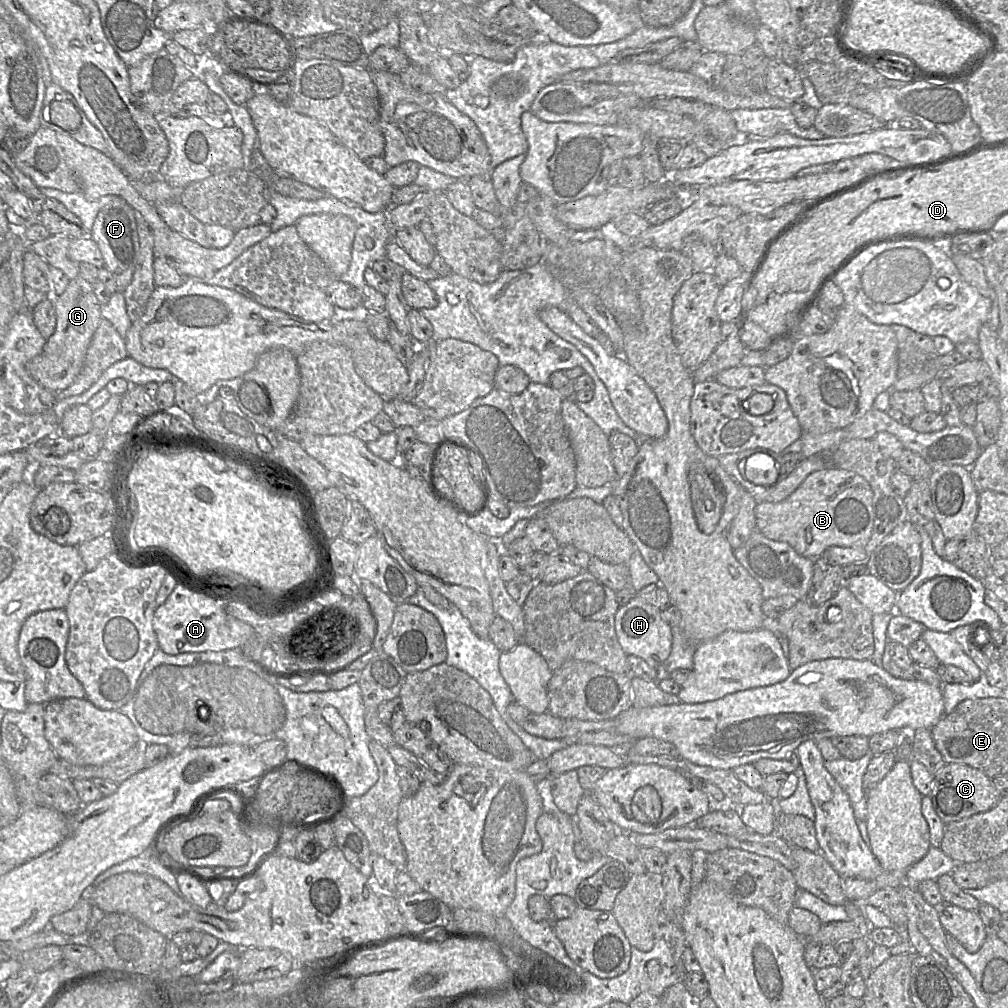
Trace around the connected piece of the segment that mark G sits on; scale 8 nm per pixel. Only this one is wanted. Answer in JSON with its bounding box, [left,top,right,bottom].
[25,275,102,393]

